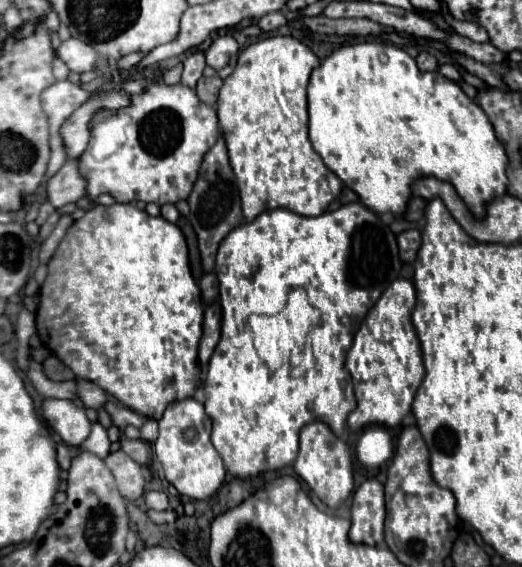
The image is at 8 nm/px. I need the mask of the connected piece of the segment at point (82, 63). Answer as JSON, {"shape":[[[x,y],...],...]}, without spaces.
{"shape":[[[66,39],[60,43],[60,47],[56,49],[56,55],[60,51],[60,59],[68,65],[70,71],[76,73],[84,73],[84,71],[92,71],[96,65],[96,51],[94,47],[88,47],[88,43],[80,41],[80,39]]]}

